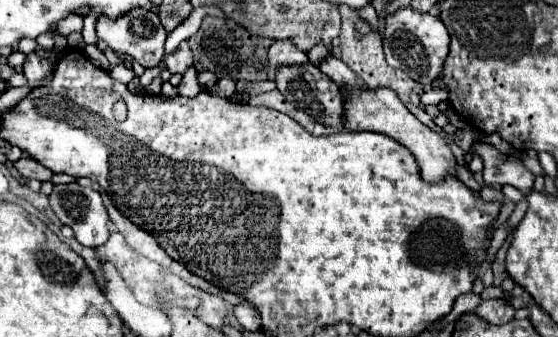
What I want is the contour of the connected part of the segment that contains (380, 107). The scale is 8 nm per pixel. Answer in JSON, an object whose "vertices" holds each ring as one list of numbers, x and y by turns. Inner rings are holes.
{"vertices":[[357,89,357,91,343,91,343,121,345,121,345,129,347,131,375,131,375,133,385,133,389,137,393,137,395,141,403,143,405,147,409,147,409,151,415,155,419,169,421,169,421,177,429,183,435,181,443,181,445,175,455,175,455,157,449,149,449,145,443,141,441,135,437,135,435,131,431,131,427,125,423,125,415,115,411,115,411,111,407,111,407,107,403,107,401,99,395,95,395,91,391,89]]}

